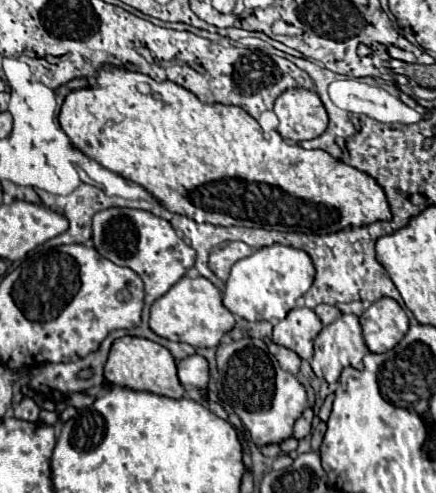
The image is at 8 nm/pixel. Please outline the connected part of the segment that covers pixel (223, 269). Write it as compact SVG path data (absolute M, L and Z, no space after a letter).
M225 242L225 244L217 246L217 248L211 252L211 256L209 256L209 268L211 268L221 280L227 280L231 266L233 266L237 260L241 260L241 258L245 258L245 256L249 256L249 254L253 254L253 248L247 246L245 242Z

